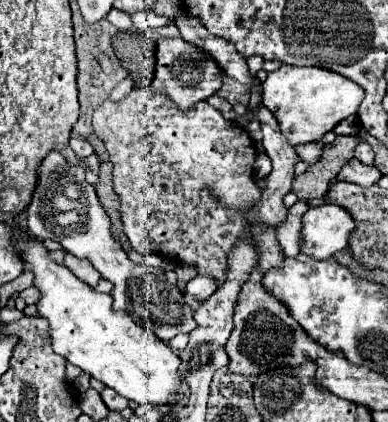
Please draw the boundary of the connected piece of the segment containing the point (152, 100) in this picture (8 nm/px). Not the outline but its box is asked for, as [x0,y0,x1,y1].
[92,88,262,286]

